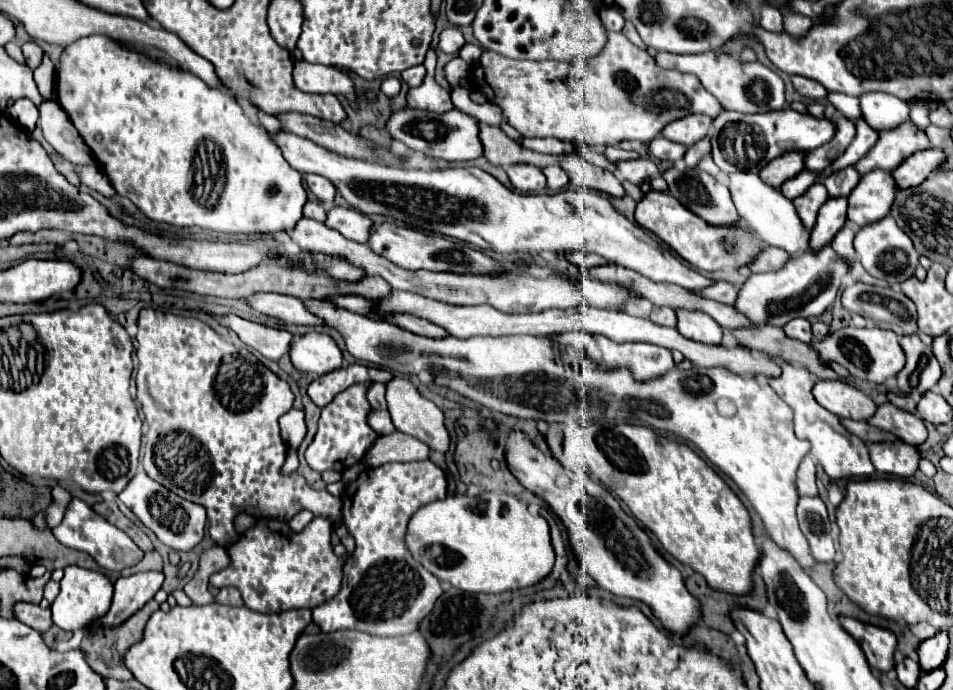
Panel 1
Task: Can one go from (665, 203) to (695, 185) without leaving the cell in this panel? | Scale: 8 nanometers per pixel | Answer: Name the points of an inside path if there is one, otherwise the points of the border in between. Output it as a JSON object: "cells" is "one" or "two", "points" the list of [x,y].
{"cells":"two","points":[[667,192],[670,192],[670,195],[673,195],[684,207],[698,215],[699,218],[705,219],[706,223],[709,223],[711,226],[731,227]]}

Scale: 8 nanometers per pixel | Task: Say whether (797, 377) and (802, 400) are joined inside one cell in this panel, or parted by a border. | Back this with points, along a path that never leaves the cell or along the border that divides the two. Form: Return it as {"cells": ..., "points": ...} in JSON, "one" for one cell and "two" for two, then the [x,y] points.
{"cells":"one","points":[[794,389]]}

